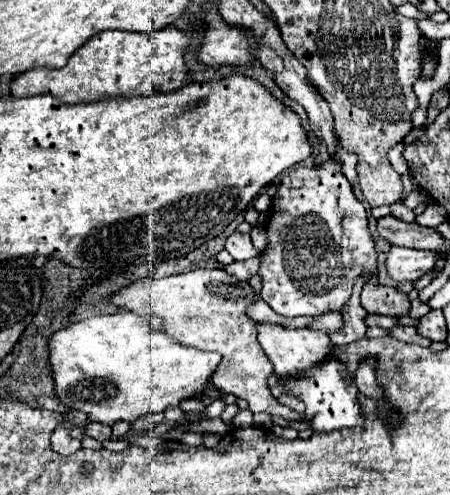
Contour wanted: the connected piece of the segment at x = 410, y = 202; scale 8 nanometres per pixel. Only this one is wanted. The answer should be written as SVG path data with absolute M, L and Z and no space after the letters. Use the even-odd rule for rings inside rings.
M414 189L414 191L408 195L408 199L404 201L404 205L410 207L410 209L414 209L416 205L420 205L420 203L426 203L426 205L428 205L430 201L432 201L432 199L430 199L428 195L424 195L420 189Z

